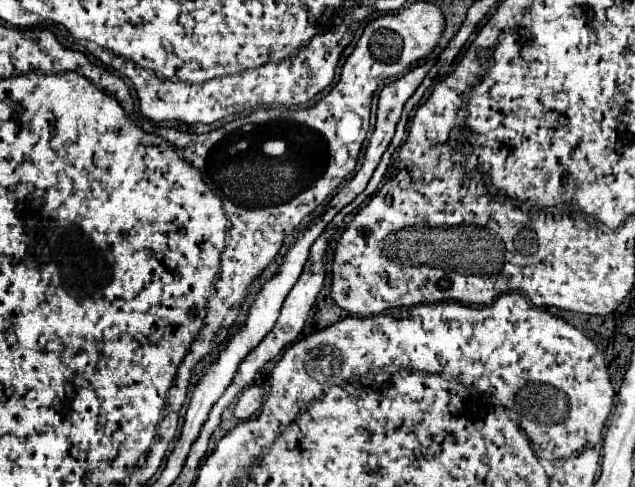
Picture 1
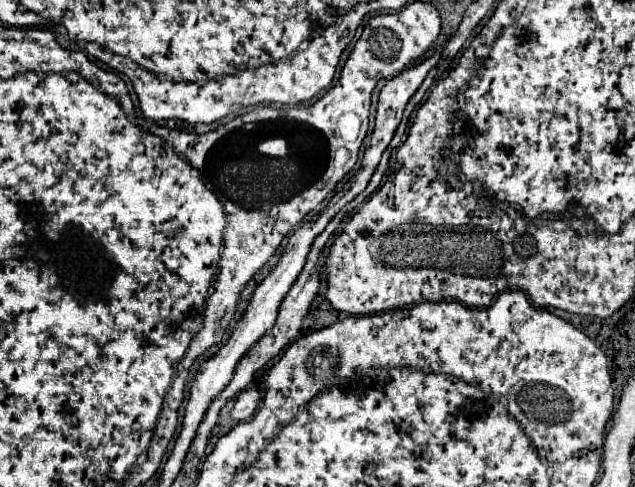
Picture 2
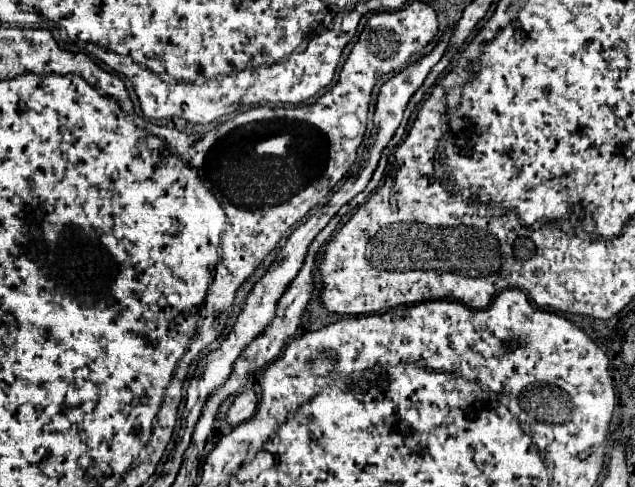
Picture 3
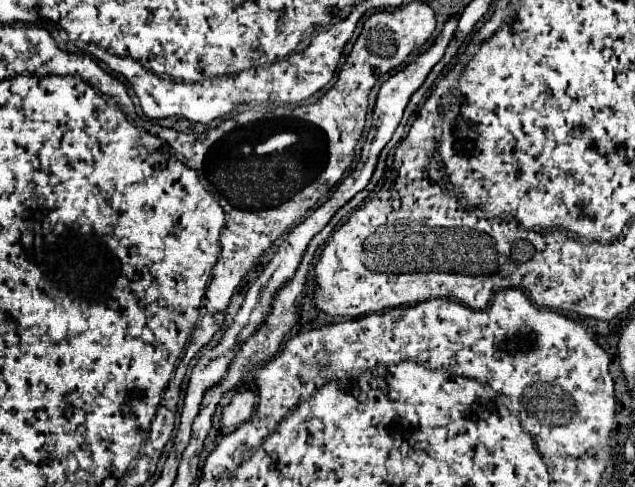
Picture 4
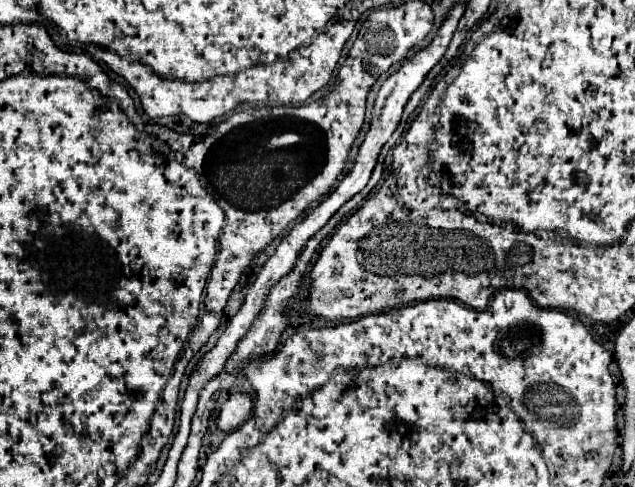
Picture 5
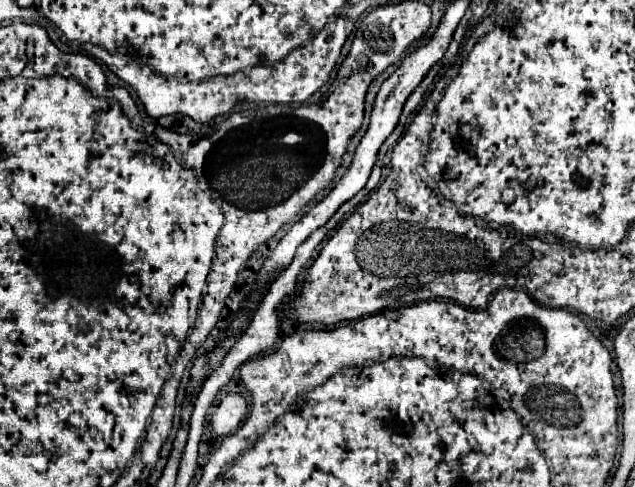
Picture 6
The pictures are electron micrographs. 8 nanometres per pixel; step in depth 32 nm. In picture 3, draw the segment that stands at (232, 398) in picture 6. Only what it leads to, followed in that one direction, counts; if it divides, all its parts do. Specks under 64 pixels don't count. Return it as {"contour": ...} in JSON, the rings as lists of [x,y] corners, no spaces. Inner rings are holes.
{"contour":[[[252,388],[242,390],[240,394],[236,394],[232,406],[228,408],[228,412],[226,412],[226,422],[228,422],[230,426],[238,426],[238,424],[246,422],[246,420],[254,414],[256,406],[258,406],[258,396],[256,396],[256,392],[254,392]]]}

